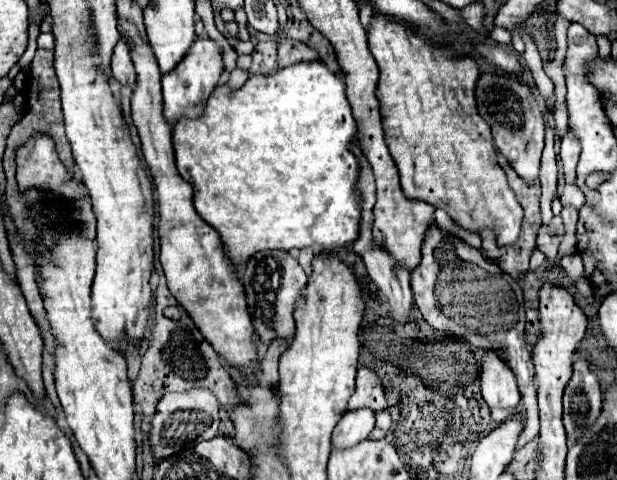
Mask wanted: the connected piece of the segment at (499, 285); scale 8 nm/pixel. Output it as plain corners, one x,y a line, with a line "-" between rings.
430,223
426,243
422,245
422,261
412,271
410,285
422,317
434,329
460,337
470,345
482,347
486,351
498,351
508,359
510,369
516,375
526,411
526,429
518,441
518,447
524,447
538,435
540,425
536,391
532,385
534,363
524,339
526,313
520,285
510,275
500,275
500,267
486,261
478,249
470,247
456,235
442,231
436,223

